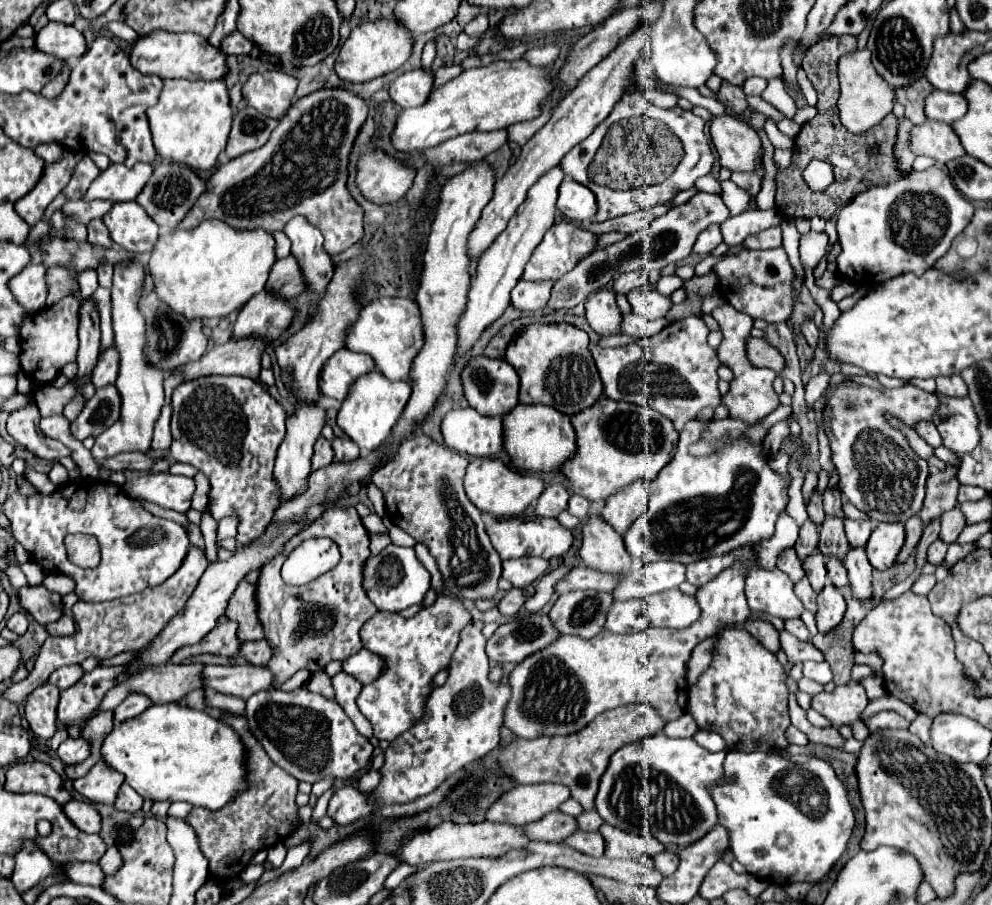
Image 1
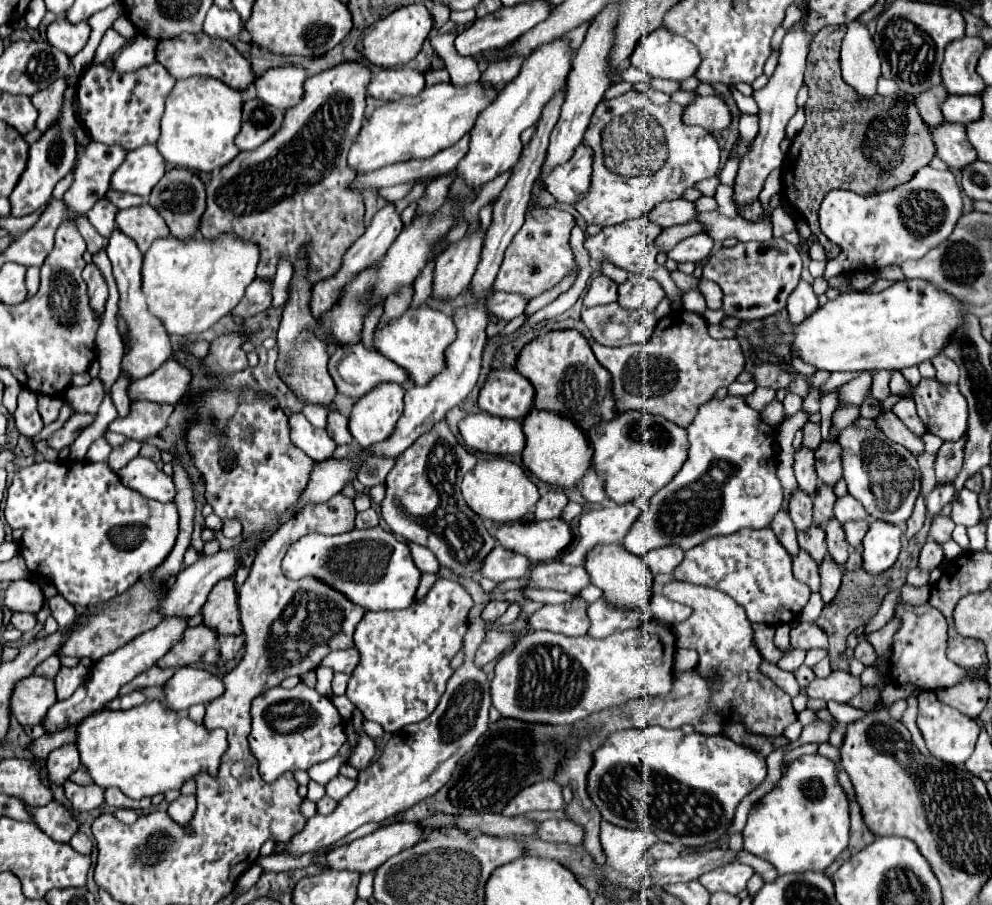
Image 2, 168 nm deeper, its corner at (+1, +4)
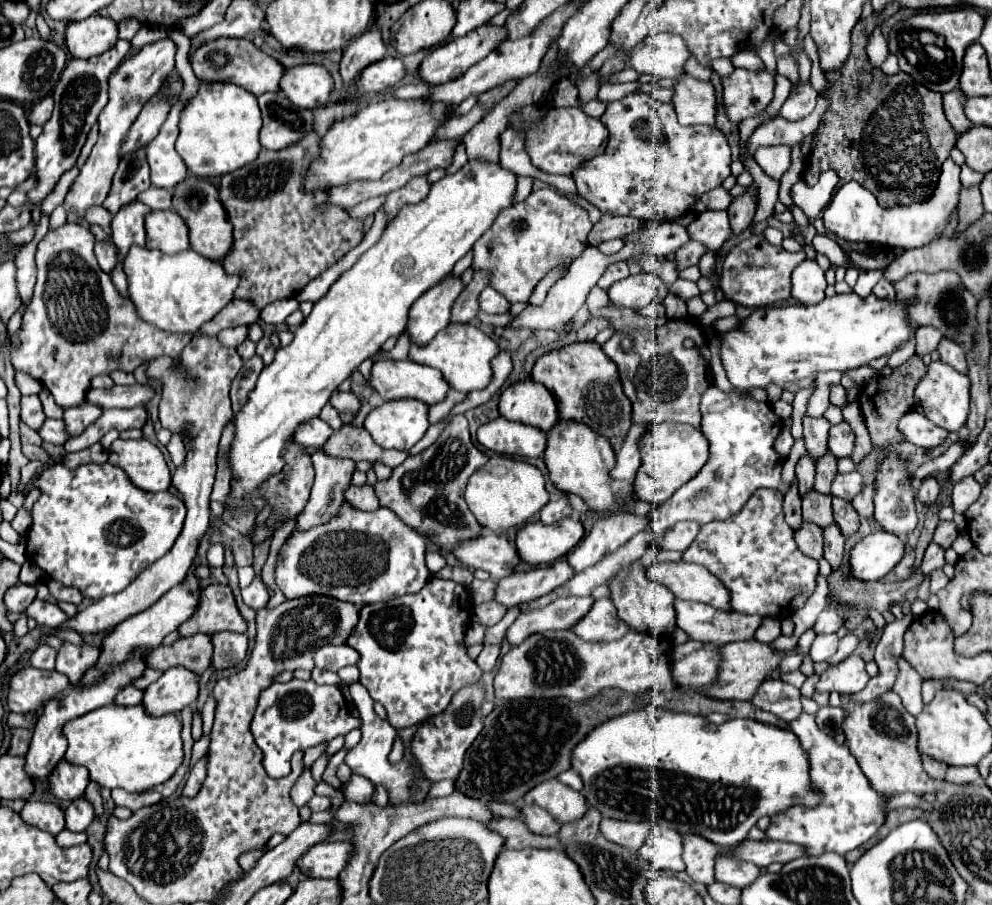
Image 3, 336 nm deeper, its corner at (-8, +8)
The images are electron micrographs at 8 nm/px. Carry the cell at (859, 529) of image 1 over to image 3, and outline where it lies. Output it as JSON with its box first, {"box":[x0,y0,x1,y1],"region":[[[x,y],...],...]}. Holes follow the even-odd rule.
{"box":[831,470,863,500],"region":[[[857,470],[845,472],[845,474],[837,472],[835,480],[831,484],[831,494],[839,496],[839,498],[845,498],[845,500],[853,500],[855,494],[861,490],[861,484],[863,484],[863,478]]]}

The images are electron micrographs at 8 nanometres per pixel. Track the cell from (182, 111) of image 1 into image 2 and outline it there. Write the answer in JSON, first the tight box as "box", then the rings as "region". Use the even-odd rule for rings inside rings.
{"box":[158,76,242,172],"region":[[[192,76],[176,82],[168,94],[164,116],[160,120],[162,134],[158,138],[158,152],[172,166],[212,172],[228,164],[240,150],[234,146],[234,136],[240,132],[242,98],[234,88],[224,86],[216,78]]]}

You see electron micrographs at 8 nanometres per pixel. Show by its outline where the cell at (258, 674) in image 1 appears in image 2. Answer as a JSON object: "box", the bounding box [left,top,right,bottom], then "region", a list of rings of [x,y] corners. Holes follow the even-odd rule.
{"box":[164,666,224,710],"region":[[[194,666],[178,668],[176,674],[164,684],[166,706],[172,710],[186,710],[194,704],[206,704],[216,696],[222,696],[224,684],[222,678],[210,674],[208,670],[200,670]]]}

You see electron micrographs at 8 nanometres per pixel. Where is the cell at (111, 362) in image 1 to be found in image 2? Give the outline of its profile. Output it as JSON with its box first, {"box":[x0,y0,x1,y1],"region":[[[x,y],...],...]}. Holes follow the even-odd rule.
{"box":[64,378,104,414],"region":[[[94,378],[90,384],[80,388],[70,388],[64,394],[64,400],[74,408],[74,412],[90,412],[96,414],[98,406],[104,400],[104,384],[100,378]]]}

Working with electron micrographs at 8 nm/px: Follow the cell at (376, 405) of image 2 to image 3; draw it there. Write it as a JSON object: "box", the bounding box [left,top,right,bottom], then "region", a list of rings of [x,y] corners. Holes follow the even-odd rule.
{"box":[365,400,429,450],"region":[[[393,400],[369,412],[365,430],[385,450],[409,450],[427,432],[429,406],[417,400]]]}

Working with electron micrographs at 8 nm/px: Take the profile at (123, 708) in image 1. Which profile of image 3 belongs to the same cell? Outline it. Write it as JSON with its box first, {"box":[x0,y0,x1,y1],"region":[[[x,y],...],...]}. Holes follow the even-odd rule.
{"box":[113,684,143,706],"region":[[[129,684],[129,686],[125,686],[125,688],[121,688],[117,692],[117,696],[115,696],[113,702],[121,704],[121,706],[135,706],[135,704],[141,704],[141,700],[143,700],[143,692],[137,690],[137,688],[133,688]]]}

